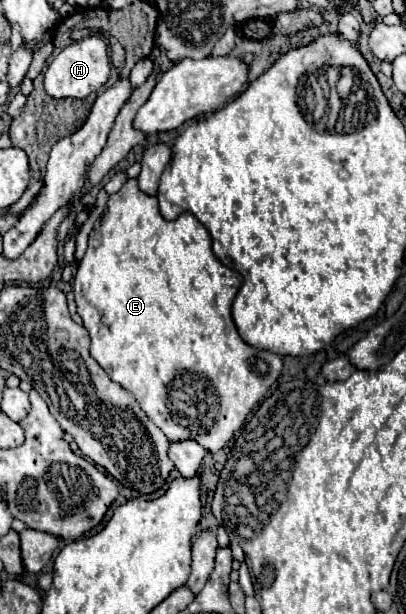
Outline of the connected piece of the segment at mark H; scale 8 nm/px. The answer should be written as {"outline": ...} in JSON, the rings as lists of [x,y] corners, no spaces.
{"outline":[[[93,34],[61,50],[45,72],[43,84],[47,94],[53,98],[87,98],[91,92],[97,92],[110,77],[111,63],[107,49],[106,41]]]}

